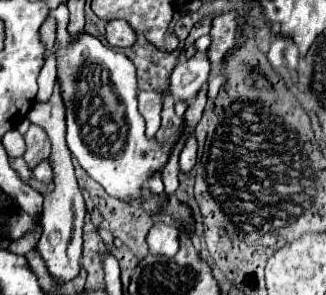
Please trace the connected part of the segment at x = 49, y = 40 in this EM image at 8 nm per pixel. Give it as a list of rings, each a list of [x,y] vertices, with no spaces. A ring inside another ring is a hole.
[[[47,18],[39,30],[41,40],[46,48],[46,51],[44,53],[45,59],[48,57],[51,49],[54,46],[56,39],[55,31],[56,31],[56,21],[54,20],[54,18]]]

